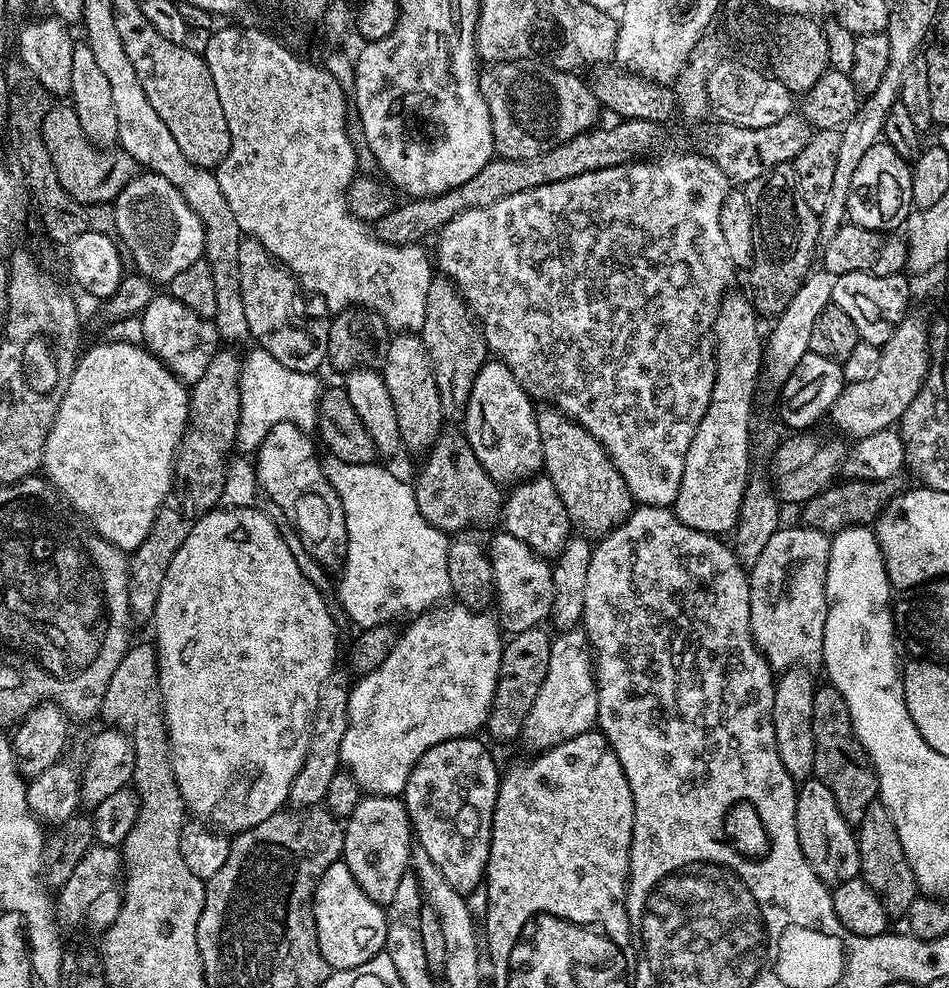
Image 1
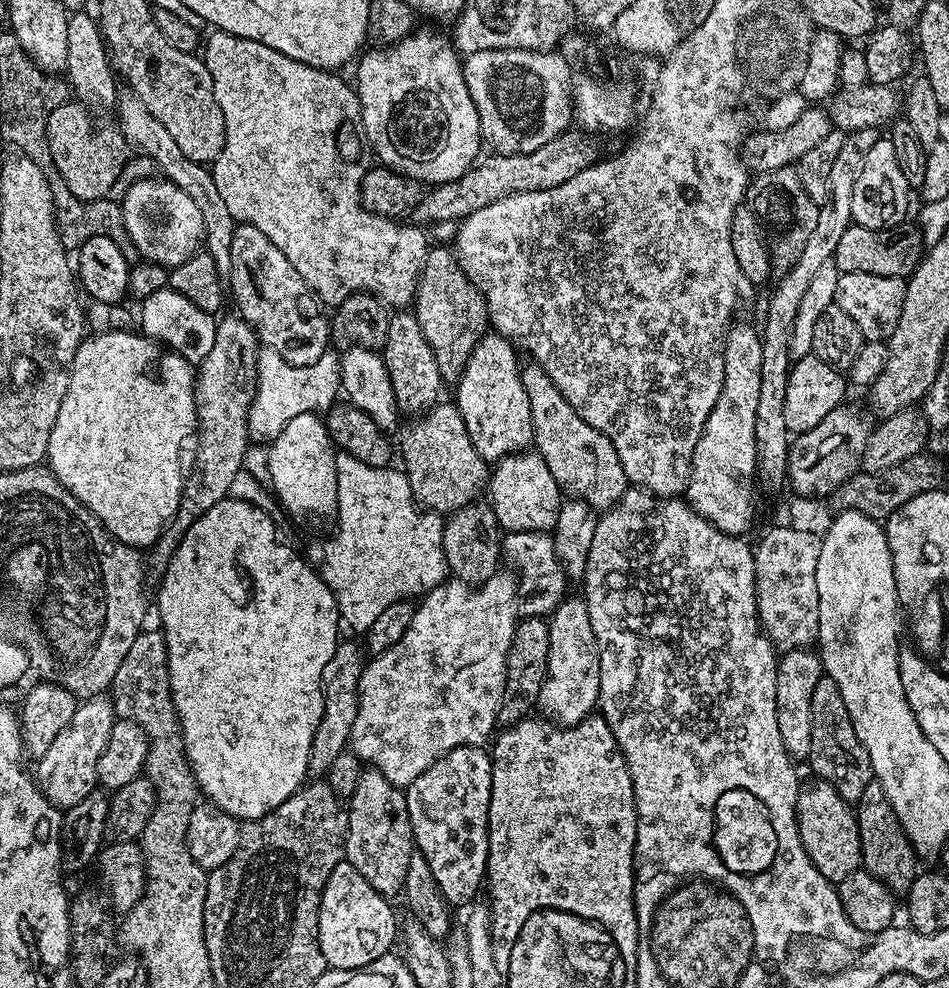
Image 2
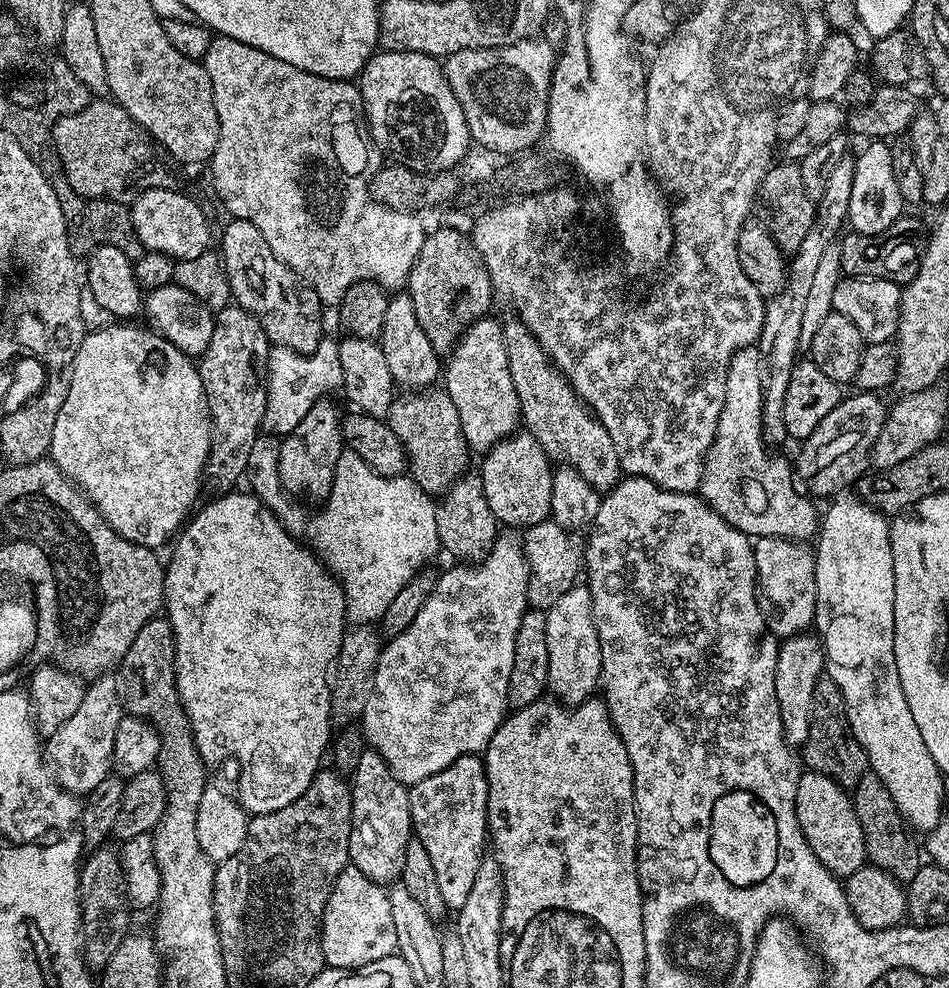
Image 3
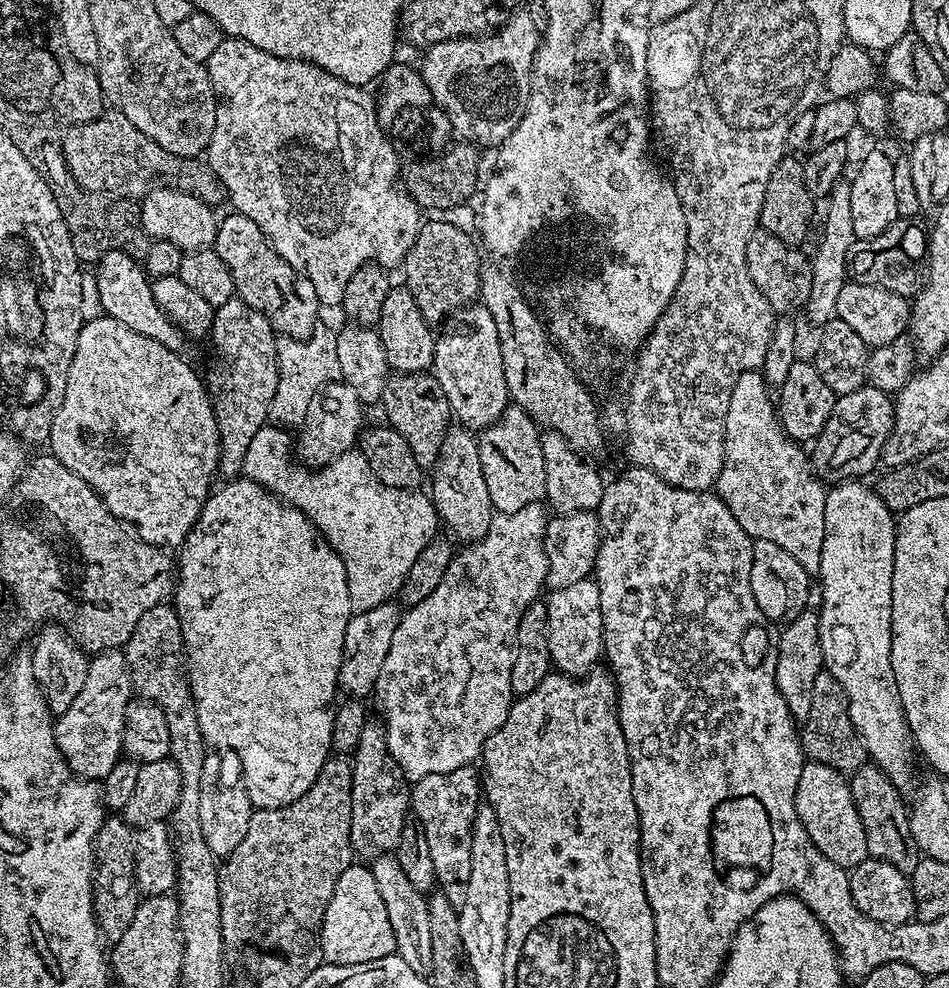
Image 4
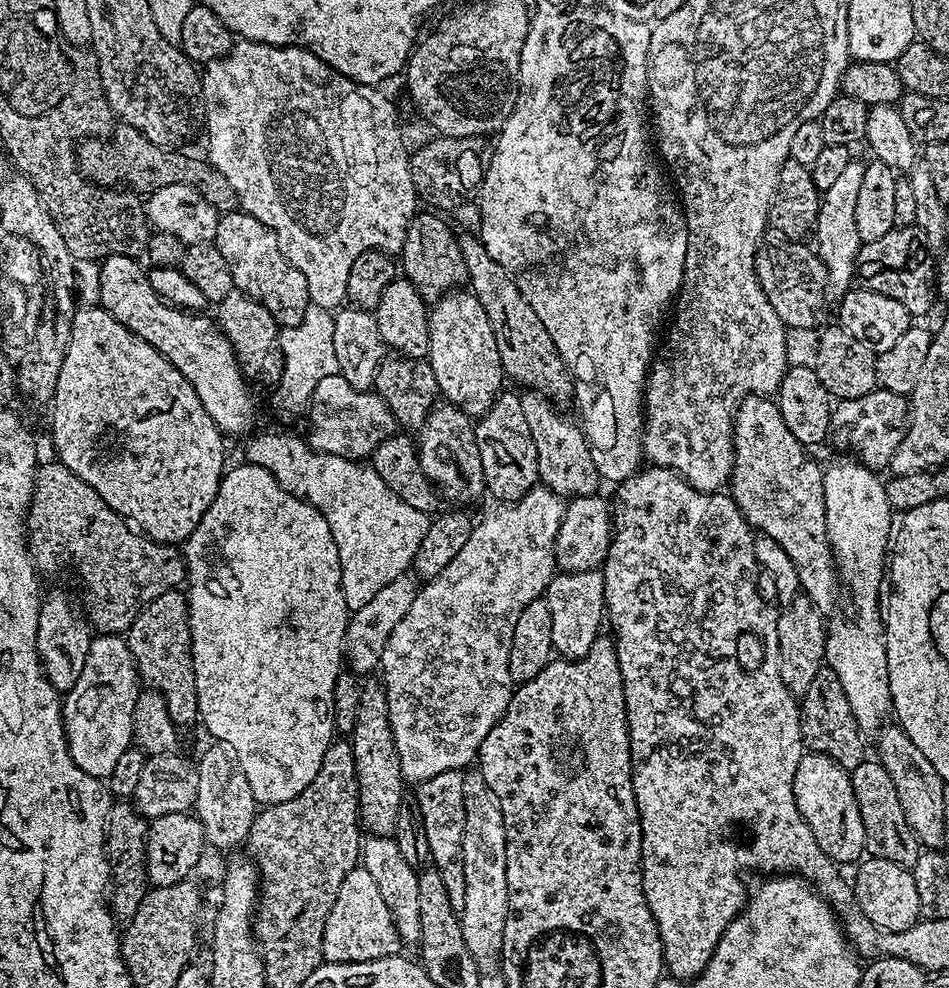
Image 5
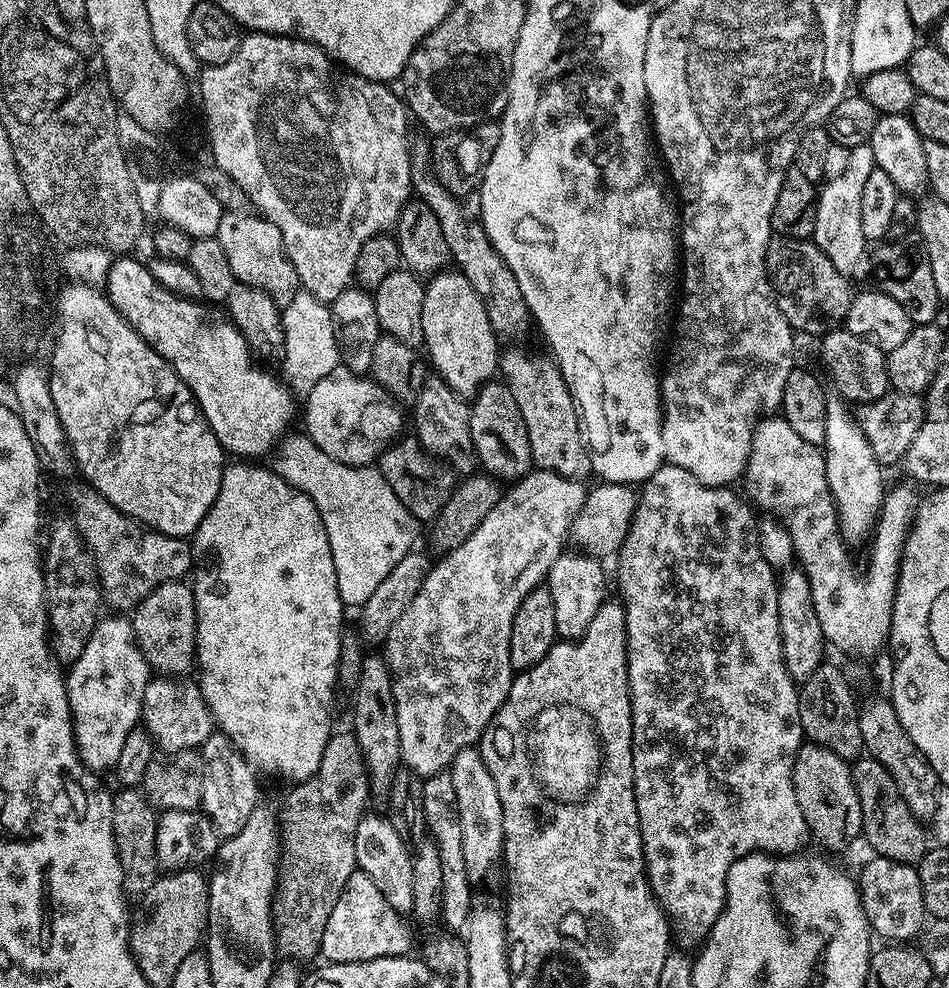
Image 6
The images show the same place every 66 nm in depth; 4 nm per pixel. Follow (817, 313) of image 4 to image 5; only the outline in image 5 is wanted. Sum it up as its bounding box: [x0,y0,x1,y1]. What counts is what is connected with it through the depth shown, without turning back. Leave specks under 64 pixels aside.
[814,158,865,302]

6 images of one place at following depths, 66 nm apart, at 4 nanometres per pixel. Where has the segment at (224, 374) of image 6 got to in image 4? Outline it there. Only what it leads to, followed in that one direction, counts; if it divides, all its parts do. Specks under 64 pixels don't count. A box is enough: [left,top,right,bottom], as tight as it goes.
[94,252,186,350]

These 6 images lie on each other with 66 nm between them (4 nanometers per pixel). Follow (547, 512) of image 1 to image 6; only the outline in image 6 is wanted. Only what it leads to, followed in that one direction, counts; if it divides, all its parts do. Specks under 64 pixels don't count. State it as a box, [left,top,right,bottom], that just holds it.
[468,378,533,482]

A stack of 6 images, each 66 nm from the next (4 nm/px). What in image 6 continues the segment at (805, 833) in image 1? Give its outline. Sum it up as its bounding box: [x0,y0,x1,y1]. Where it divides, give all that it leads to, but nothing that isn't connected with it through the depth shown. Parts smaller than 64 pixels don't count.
[792,742,862,848]

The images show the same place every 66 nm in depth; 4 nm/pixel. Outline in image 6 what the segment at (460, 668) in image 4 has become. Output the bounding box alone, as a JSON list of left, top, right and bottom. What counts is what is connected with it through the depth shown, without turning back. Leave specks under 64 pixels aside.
[382,470,586,778]

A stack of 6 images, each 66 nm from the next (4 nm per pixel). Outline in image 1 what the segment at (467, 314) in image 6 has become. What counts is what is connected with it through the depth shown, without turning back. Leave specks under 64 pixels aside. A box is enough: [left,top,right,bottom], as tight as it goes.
[462,358,544,482]

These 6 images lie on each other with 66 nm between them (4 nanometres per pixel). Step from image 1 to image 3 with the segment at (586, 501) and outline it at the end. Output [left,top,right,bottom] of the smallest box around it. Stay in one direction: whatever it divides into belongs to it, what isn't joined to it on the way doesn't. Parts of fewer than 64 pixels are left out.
[502,318,622,494]

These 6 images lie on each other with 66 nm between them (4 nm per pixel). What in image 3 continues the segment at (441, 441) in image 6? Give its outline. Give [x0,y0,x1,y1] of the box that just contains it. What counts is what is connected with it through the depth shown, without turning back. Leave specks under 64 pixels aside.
[436,474,498,562]

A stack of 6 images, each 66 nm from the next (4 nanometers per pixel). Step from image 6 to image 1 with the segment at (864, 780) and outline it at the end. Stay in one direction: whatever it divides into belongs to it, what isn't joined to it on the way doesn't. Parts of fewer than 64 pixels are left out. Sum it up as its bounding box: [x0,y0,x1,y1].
[858,806,918,917]

